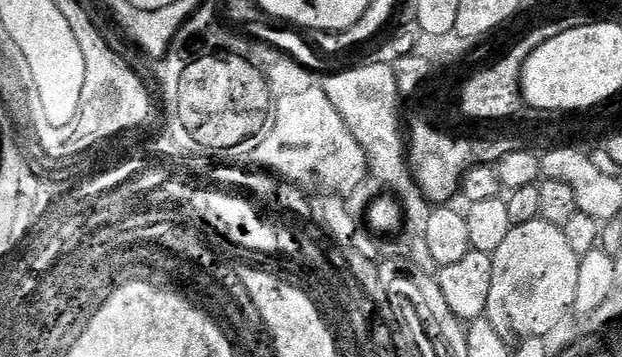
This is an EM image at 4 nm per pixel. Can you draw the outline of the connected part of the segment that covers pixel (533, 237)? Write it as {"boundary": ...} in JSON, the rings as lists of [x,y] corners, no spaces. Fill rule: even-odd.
{"boundary":[[[541,217],[519,227],[511,226],[493,257],[490,306],[506,318],[519,337],[546,337],[570,310],[575,310],[580,256],[568,245],[563,228]]]}

